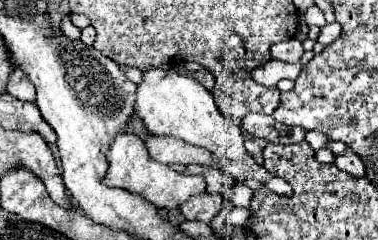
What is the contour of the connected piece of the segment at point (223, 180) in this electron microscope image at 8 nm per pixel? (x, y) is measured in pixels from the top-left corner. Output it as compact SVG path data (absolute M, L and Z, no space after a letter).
M188 166L186 172L202 174L208 184L210 194L224 194L228 188L234 186L234 178L228 176L224 170L216 170L216 168L208 168L208 166Z

